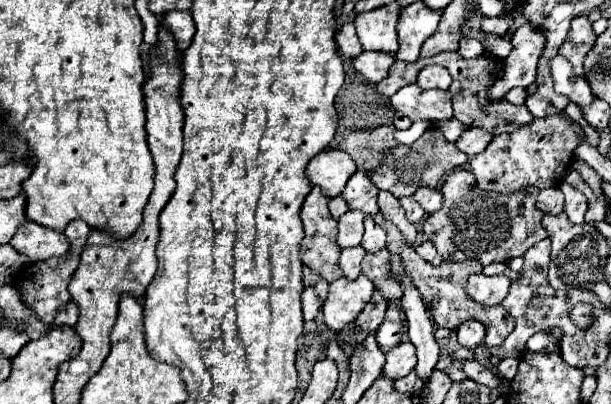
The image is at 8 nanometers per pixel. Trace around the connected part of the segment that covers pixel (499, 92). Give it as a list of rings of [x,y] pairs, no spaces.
[[[526,22],[516,28],[512,44],[514,50],[504,60],[504,74],[490,88],[490,98],[498,100],[514,86],[526,88],[536,82],[538,58],[546,46],[546,36],[538,30],[538,26],[530,26],[530,22]]]

